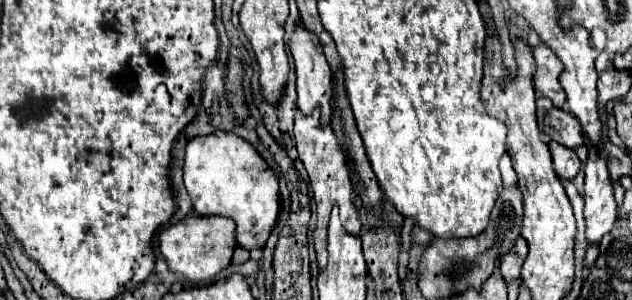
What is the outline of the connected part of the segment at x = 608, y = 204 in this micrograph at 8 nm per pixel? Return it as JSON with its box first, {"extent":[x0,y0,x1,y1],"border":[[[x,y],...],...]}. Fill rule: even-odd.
{"extent":[584,142,616,246],"border":[[[588,142],[590,146],[590,154],[588,154],[588,162],[586,162],[586,184],[584,184],[584,218],[586,218],[586,240],[588,240],[588,246],[598,246],[598,242],[602,240],[604,234],[608,234],[612,228],[614,228],[614,222],[616,222],[616,202],[614,202],[614,194],[612,194],[612,184],[610,184],[610,176],[608,176],[608,168],[606,168],[606,160],[592,148],[592,144]]]}

